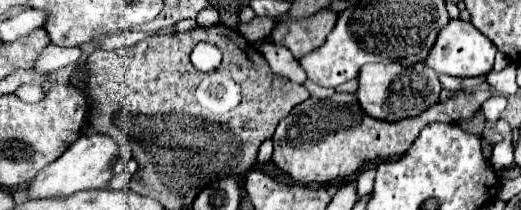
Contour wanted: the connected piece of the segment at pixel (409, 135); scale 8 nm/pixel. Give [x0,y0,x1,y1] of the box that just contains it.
[272,92,490,186]

